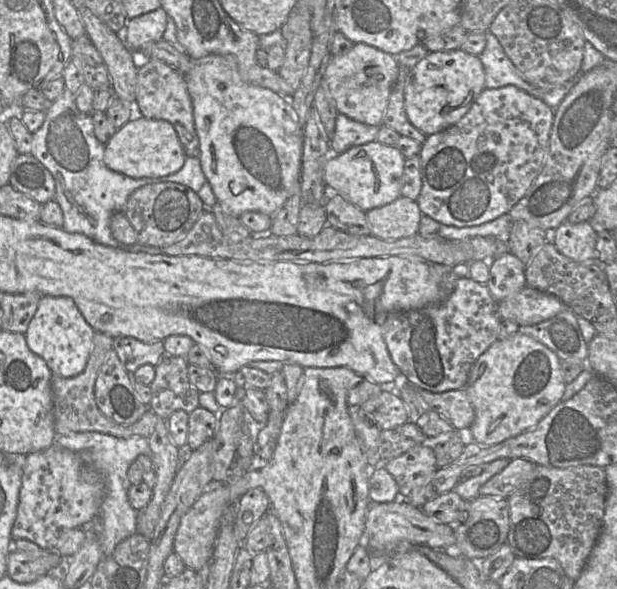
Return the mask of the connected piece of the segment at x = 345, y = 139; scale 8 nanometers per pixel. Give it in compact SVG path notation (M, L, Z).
M342 113L336 117L335 131L330 139L330 147L340 154L349 148L376 140L380 126L368 125L353 120Z

